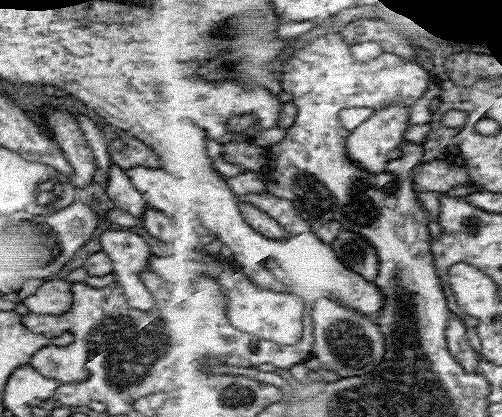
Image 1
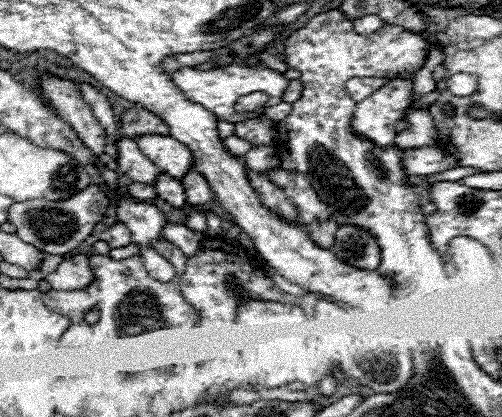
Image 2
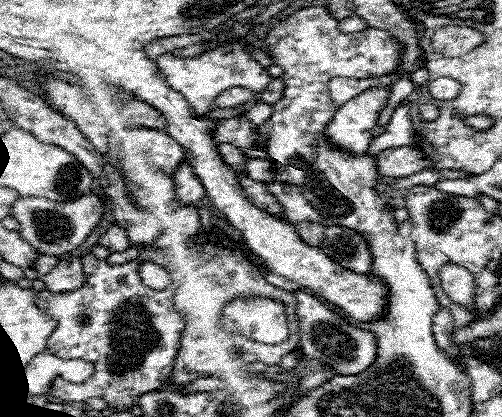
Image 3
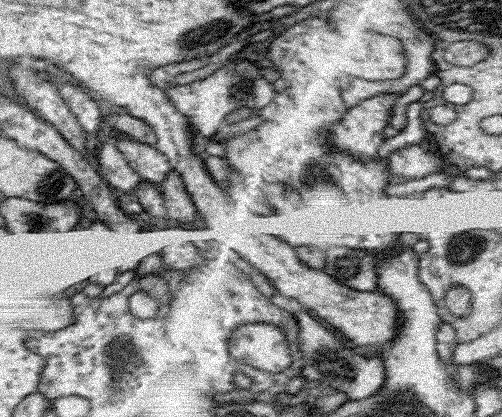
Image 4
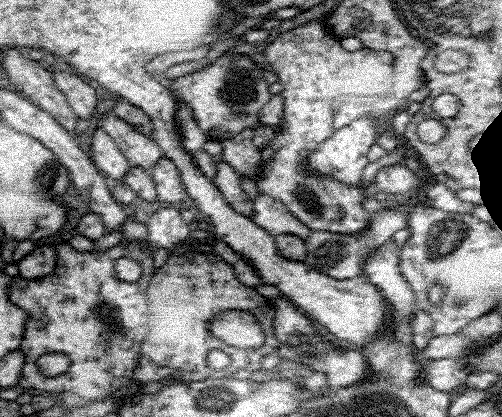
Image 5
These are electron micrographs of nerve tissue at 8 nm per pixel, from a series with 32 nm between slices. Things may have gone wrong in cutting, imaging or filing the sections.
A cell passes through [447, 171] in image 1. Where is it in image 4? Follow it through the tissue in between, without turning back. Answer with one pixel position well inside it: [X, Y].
[415, 162]

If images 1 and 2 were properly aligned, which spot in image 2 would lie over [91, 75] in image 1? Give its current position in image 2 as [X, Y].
[94, 44]

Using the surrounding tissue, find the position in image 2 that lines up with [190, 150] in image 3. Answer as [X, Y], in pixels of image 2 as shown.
[194, 148]

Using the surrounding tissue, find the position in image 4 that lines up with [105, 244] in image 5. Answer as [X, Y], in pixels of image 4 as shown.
[118, 284]

